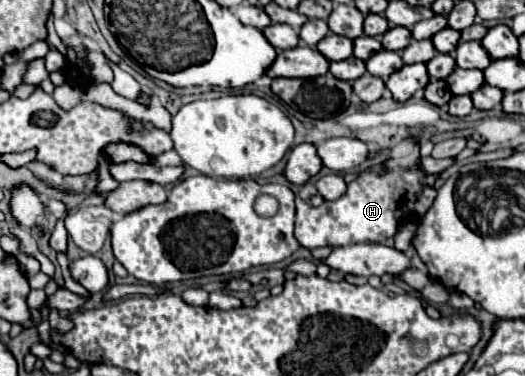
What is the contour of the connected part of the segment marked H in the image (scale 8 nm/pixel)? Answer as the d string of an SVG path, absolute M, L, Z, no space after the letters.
M414 150L402 158L388 158L382 164L370 166L348 184L348 190L334 202L324 200L320 206L312 206L298 195L294 238L300 246L312 250L320 246L348 246L358 242L380 242L394 238L400 224L416 216L424 216L434 204L438 190L434 182L440 174L426 174L420 166L420 152Z

